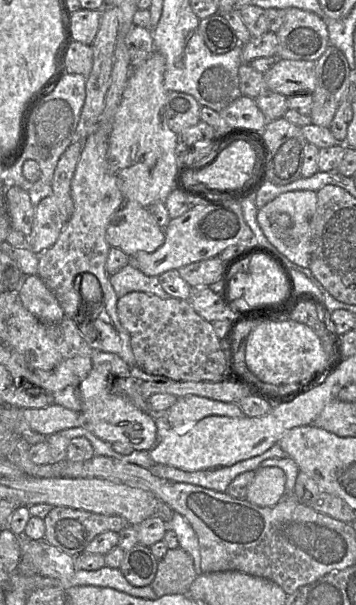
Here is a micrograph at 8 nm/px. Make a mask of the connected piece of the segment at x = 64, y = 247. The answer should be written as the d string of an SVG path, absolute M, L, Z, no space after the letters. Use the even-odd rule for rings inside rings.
M100 120L92 134L84 140L70 185L72 213L57 241L39 254L37 276L54 294L65 316L73 320L91 348L115 353L131 368L136 363L130 346L130 336L119 321L118 297L106 271L106 259L110 249L106 241L106 229L113 215L126 202L108 163L107 151L111 131L112 123ZM86 272L94 275L99 281L102 290L102 300L99 303L85 305L81 297L80 275ZM89 324L92 324L96 331L95 340L91 340L91 336L88 335L86 326Z

